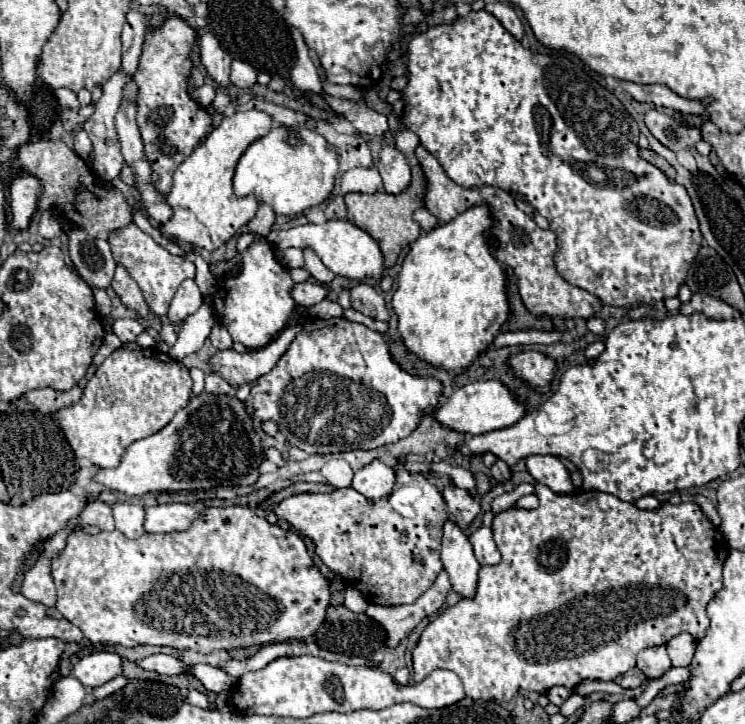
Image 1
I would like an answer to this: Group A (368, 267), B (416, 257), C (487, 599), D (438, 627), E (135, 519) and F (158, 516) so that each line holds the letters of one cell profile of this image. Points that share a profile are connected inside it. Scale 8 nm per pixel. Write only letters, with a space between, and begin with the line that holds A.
A
B
C D
E
F

